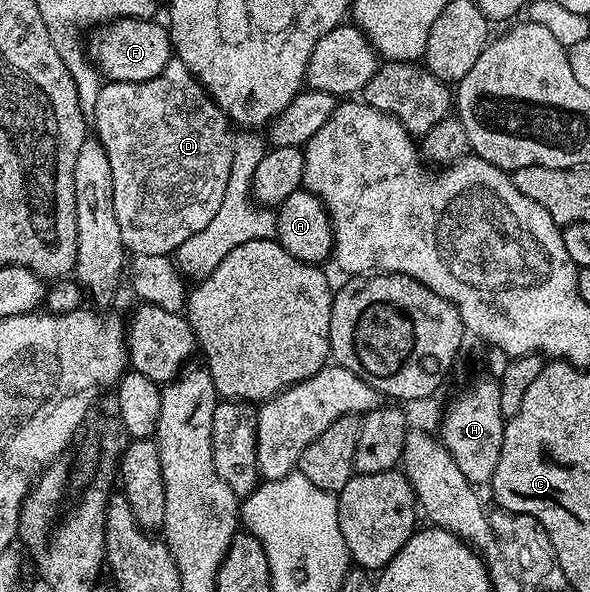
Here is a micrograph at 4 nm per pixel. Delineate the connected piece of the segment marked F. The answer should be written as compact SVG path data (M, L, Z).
M127 16L121 20L109 20L99 25L96 32L86 40L86 55L96 65L101 77L109 81L142 82L162 74L162 70L173 59L174 49L169 29L159 19L139 20Z

